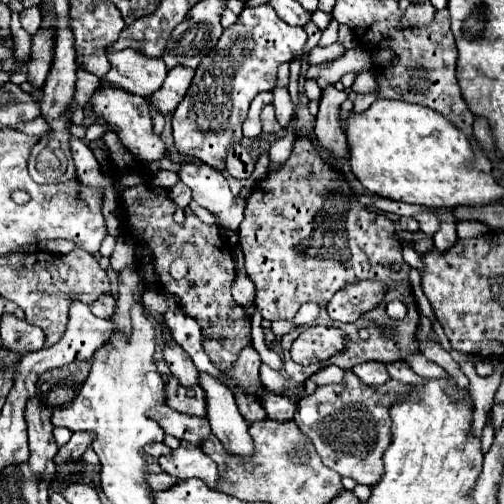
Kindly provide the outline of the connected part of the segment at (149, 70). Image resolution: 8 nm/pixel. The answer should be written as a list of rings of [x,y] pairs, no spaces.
[[[137,51],[105,53],[111,71],[103,79],[129,93],[149,99],[165,81],[165,63],[161,59],[145,59],[145,55],[137,55]]]

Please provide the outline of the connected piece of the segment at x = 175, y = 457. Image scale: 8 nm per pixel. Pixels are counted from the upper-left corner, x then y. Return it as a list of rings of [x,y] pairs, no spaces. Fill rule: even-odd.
[[[181,441],[181,447],[171,455],[159,457],[159,465],[165,473],[177,479],[197,477],[211,489],[215,489],[215,483],[219,479],[217,465],[213,463],[213,459],[205,455],[201,447],[193,447],[193,443],[185,443],[185,441]]]

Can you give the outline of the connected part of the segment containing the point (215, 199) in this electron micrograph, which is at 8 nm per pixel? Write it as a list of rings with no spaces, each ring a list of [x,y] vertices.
[[[183,163],[177,171],[179,179],[193,191],[193,199],[213,213],[221,225],[231,231],[237,231],[243,221],[245,201],[239,195],[233,195],[225,175],[209,165]]]

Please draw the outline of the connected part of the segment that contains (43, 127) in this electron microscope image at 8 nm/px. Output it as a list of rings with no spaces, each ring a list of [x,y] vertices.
[[[41,117],[33,119],[33,123],[23,123],[21,127],[17,127],[17,131],[21,133],[27,133],[27,135],[35,135],[35,137],[43,137],[47,133],[47,123],[41,121]]]

